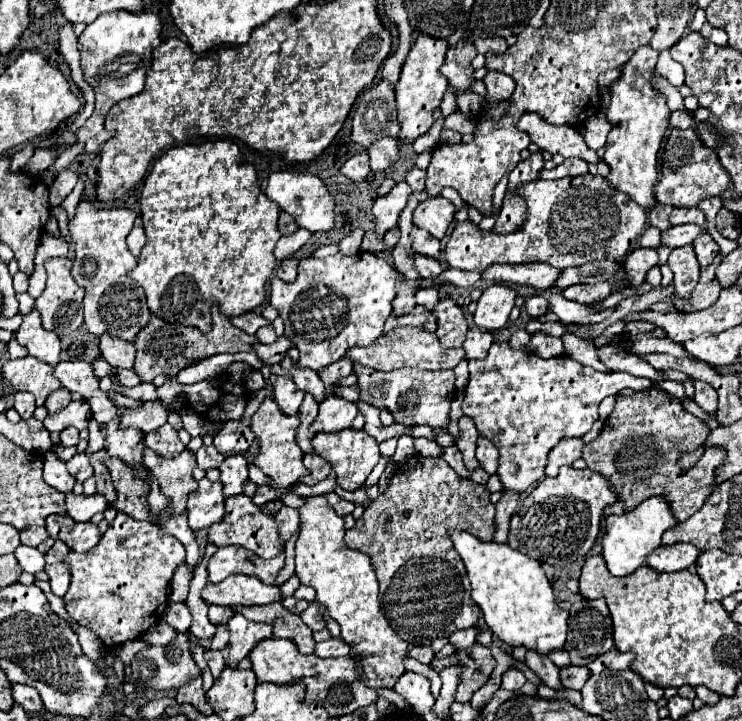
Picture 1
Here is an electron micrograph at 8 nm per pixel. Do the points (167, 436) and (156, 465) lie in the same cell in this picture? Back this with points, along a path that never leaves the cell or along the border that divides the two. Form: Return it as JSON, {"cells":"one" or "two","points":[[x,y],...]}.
{"cells":"two","points":[[145,447],[151,448],[151,451],[157,452],[160,456],[163,456],[164,458],[175,458],[186,449]]}

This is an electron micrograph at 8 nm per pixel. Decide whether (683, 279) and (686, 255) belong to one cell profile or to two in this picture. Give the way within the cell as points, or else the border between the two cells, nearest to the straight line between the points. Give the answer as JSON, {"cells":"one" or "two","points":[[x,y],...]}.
{"cells":"one","points":[[691,266]]}

